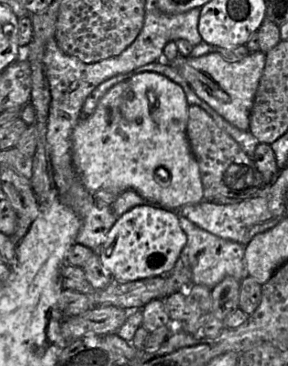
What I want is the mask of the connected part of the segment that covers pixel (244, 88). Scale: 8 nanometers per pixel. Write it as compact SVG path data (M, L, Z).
M218 52L200 57L178 55L168 63L188 82L195 94L210 105L219 115L240 130L250 127L250 112L265 66L265 53L250 53L244 59L231 62Z

